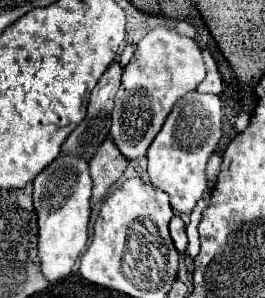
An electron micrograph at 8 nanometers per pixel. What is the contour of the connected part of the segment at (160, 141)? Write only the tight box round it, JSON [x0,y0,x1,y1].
[148,92,222,212]

